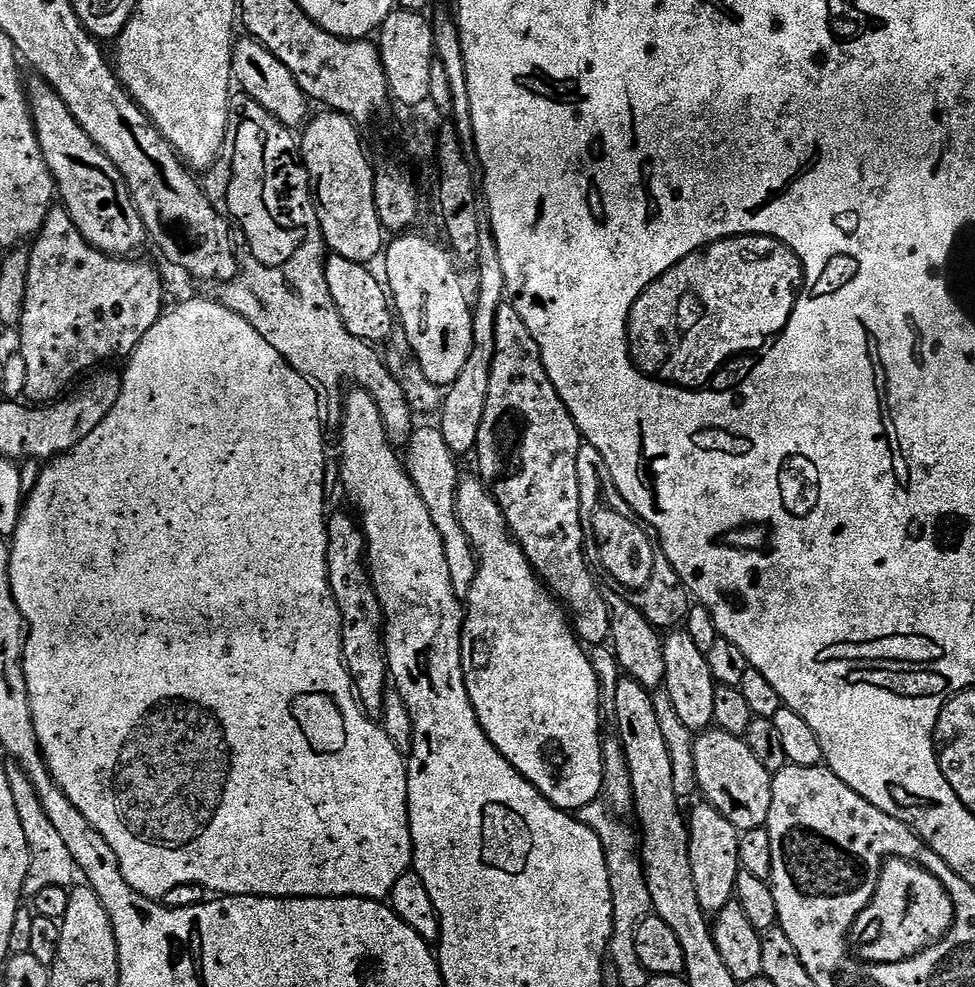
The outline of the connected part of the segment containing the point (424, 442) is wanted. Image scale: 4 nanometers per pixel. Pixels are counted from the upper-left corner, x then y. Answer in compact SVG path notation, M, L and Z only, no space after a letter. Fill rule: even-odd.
M413 427L412 435L406 441L408 456L403 457L408 477L418 486L418 494L422 494L422 502L426 502L426 510L430 510L430 518L434 518L434 526L438 526L438 534L442 534L442 546L446 546L446 563L450 565L450 582L454 582L456 595L464 598L474 586L476 577L476 554L472 550L472 543L462 530L462 522L458 518L456 509L456 488L460 485L462 473L456 465L457 453L446 446L446 438L442 438L439 427Z

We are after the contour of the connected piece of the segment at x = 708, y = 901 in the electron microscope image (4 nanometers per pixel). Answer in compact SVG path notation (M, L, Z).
M707 802L693 810L687 817L690 870L694 874L694 890L698 890L698 902L706 914L722 911L733 903L736 895L736 879L742 871L740 866L741 833L717 808Z

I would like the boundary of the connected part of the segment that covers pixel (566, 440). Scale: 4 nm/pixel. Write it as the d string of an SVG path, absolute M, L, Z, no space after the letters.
M501 310L496 319L496 357L490 370L490 394L486 394L486 414L482 414L482 426L478 426L478 442L474 449L476 464L480 467L479 479L488 485L489 492L498 502L498 506L503 510L504 517L508 523L508 528L523 548L526 558L532 564L536 575L544 581L549 592L560 601L561 605L570 613L570 623L579 639L588 646L604 646L609 643L612 635L612 623L610 622L610 610L608 609L608 597L602 591L590 561L584 550L584 523L580 513L580 495L578 494L578 452L582 445L580 429L572 421L572 416L568 413L568 407L562 402L558 390L554 390L554 382L550 382L550 374L546 374L546 366L542 362L542 354L538 350L538 342L526 330L526 322L518 313L511 310Z

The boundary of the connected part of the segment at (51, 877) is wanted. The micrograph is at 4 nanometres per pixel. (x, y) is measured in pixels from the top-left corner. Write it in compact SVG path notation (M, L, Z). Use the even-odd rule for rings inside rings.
M15 762L8 764L8 781L10 794L14 794L14 806L18 806L18 819L22 822L22 830L26 833L26 842L30 846L30 870L26 874L24 896L34 898L38 890L46 890L46 886L71 889L81 879L80 867L76 865L72 852L66 850L66 842L62 842L61 835L54 828L54 822L47 817L36 788L28 775L21 770L20 765Z

